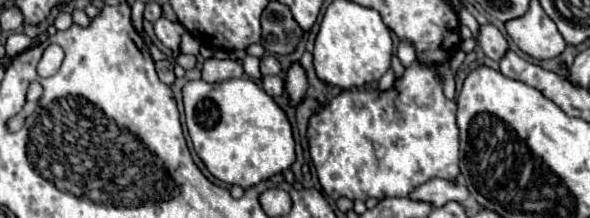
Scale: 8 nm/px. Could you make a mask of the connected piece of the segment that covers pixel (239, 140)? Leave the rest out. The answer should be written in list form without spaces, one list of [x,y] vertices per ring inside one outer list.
[[[231,78],[213,84],[205,80],[189,80],[183,86],[183,104],[185,104],[185,124],[193,148],[215,178],[227,184],[239,184],[247,190],[259,184],[261,180],[267,180],[269,176],[291,168],[291,164],[295,162],[295,140],[293,140],[291,124],[285,112],[255,82],[247,78]]]

